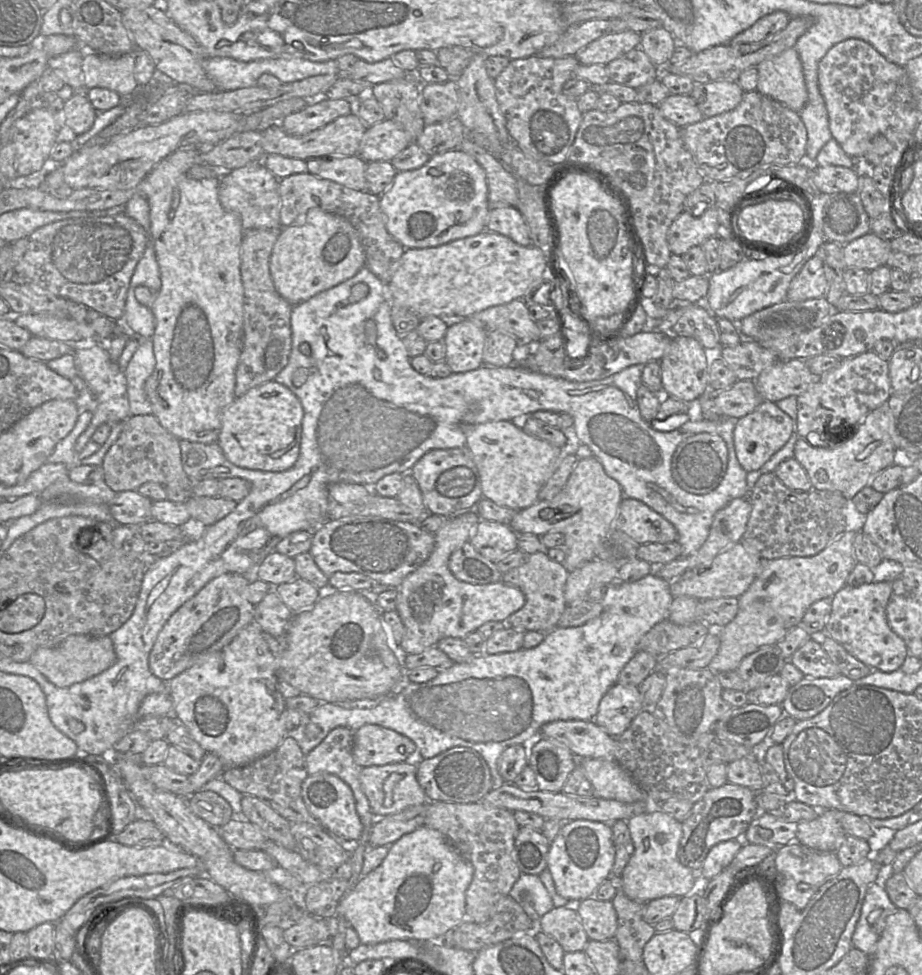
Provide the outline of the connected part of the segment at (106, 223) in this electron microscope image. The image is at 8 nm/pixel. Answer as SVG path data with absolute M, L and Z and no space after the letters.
M119 213L56 221L11 246L14 263L11 281L36 285L119 322L125 312L131 277L146 247L146 237L137 221Z

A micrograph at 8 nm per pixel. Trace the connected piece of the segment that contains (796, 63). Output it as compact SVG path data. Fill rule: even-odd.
M794 47L762 61L756 68L757 91L798 113L803 109L807 103L808 93L802 64Z

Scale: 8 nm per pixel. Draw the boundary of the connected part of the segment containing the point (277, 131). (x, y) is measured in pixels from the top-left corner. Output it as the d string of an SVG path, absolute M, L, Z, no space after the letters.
M351 112L303 136L289 135L279 124L270 125L259 131L262 133L262 147L265 155L278 154L296 159L310 159L322 156L356 155L366 129L361 119Z

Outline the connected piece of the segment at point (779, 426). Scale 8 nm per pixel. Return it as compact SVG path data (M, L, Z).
M762 401L751 413L739 418L734 429L734 446L737 459L748 473L760 469L789 440L794 422L775 402Z

